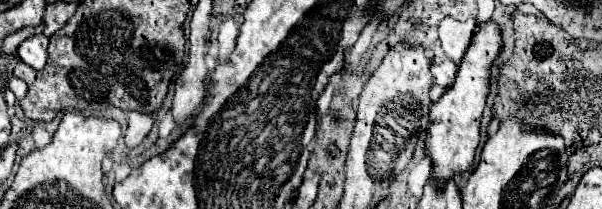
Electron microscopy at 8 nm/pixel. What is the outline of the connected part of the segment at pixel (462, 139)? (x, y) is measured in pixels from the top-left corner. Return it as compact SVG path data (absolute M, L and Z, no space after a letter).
M492 21L480 23L464 59L460 61L460 69L456 73L454 83L446 89L440 101L434 103L430 109L426 155L432 161L430 181L434 181L436 187L444 187L452 177L468 171L474 163L474 153L480 141L480 119L486 105L486 97L488 97L490 65L494 57L498 55L500 45L502 45L502 39L500 39L498 25Z

